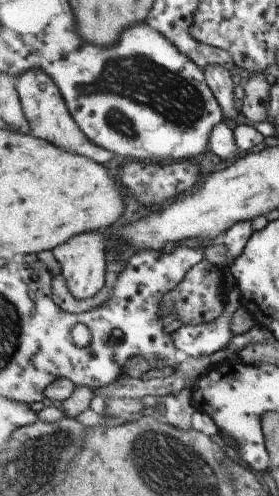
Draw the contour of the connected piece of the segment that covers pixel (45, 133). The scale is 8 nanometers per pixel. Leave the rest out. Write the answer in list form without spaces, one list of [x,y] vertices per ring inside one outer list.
[[[29,70],[19,78],[18,90],[24,105],[24,110],[32,127],[31,135],[53,142],[74,154],[81,154],[93,158],[101,163],[111,163],[115,154],[103,146],[97,145],[83,131],[82,126],[71,113],[62,89],[58,83],[45,70]]]

